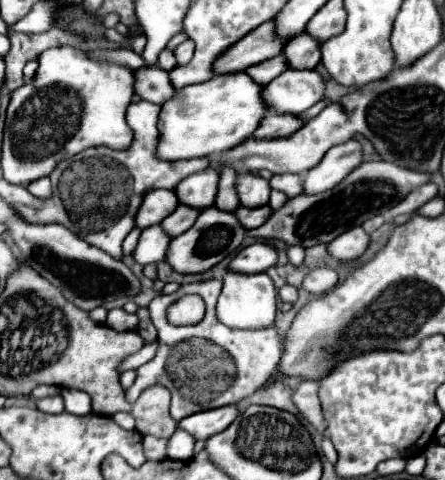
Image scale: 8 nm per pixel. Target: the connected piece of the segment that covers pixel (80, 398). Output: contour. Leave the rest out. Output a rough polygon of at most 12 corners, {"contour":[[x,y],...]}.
{"contour":[[61,389],[65,411],[91,413],[91,397],[83,391]]}

